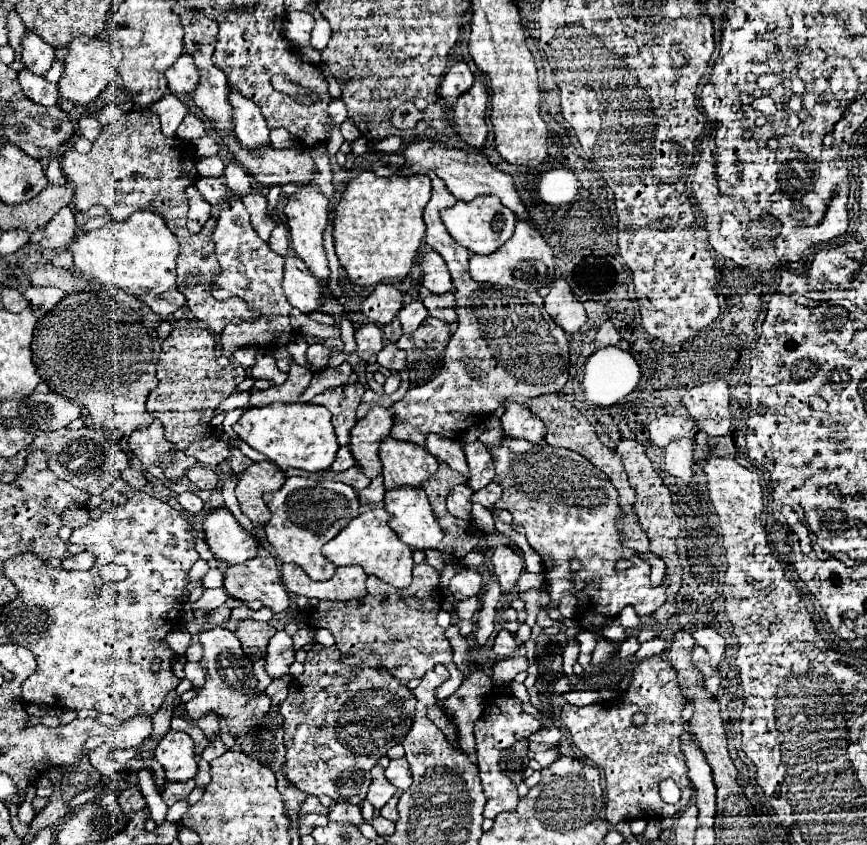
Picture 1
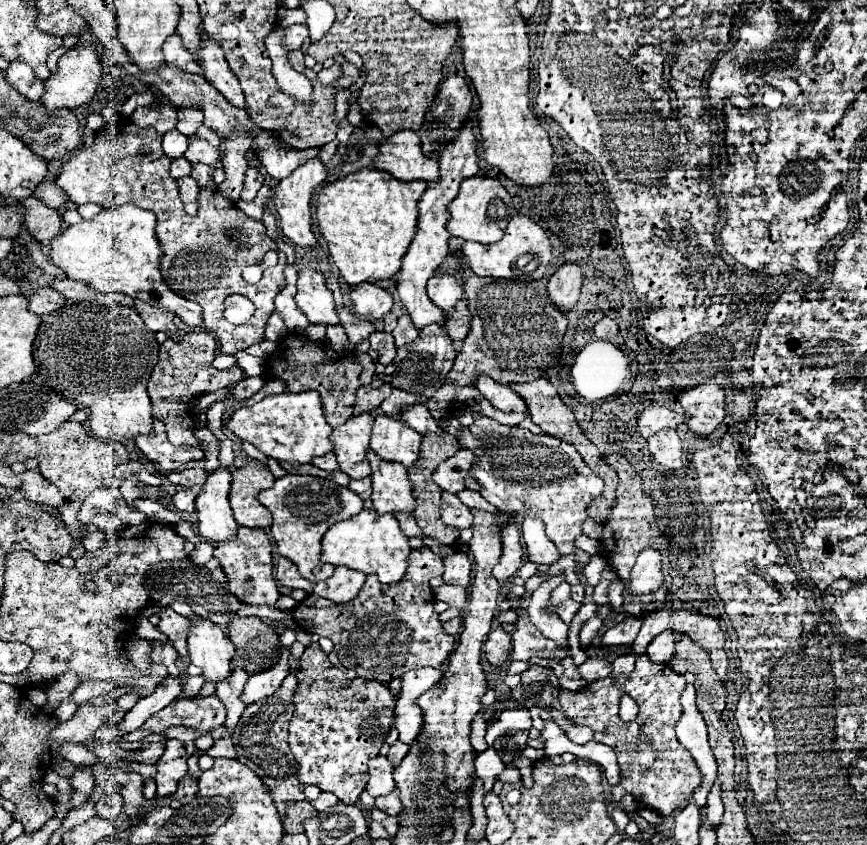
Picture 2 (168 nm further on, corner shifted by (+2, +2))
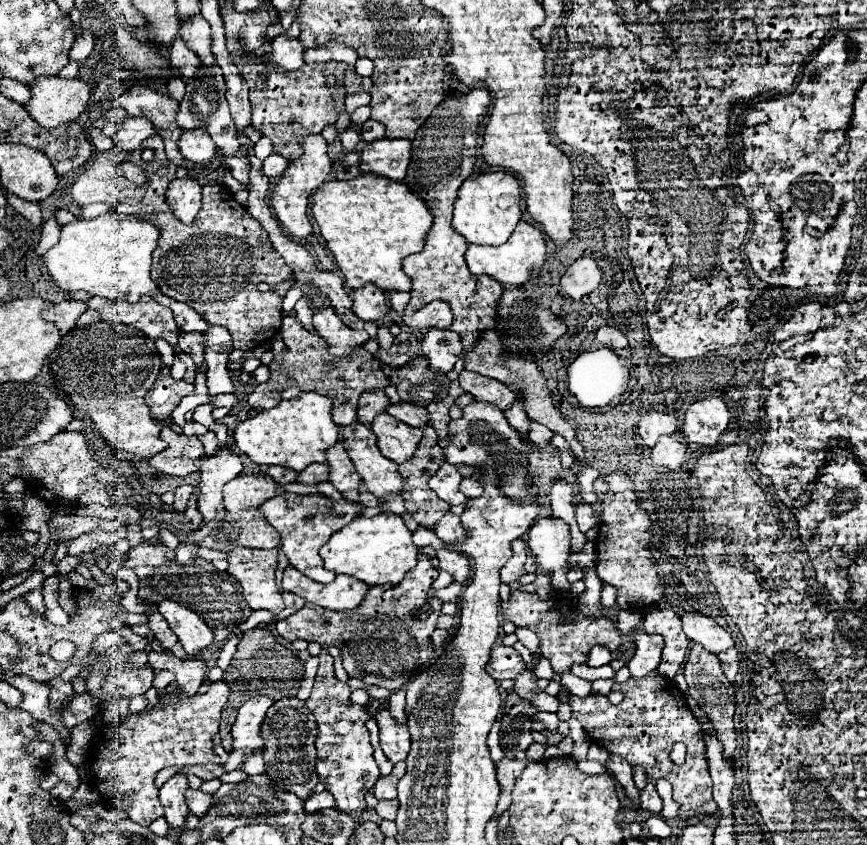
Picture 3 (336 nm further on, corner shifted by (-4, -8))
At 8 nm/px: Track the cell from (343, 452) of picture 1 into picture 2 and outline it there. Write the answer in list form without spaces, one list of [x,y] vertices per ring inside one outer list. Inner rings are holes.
[[[328,452],[328,454],[322,456],[322,458],[314,458],[312,464],[318,466],[320,470],[328,470],[328,472],[338,470],[338,462],[336,462],[336,454],[334,454],[334,452]]]

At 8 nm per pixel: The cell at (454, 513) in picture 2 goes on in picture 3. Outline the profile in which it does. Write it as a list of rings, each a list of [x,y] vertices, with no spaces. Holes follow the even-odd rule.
[[[446,512],[446,514],[436,522],[434,532],[436,532],[436,536],[442,538],[442,540],[458,540],[458,538],[466,536],[460,518],[454,516],[452,512]]]

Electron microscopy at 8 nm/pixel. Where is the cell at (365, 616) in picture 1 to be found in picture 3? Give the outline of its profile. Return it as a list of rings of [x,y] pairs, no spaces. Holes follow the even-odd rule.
[[[420,554],[416,568],[408,572],[398,586],[370,586],[360,606],[374,608],[374,612],[362,612],[362,616],[358,616],[356,610],[334,612],[306,602],[304,608],[286,620],[276,622],[276,632],[286,642],[300,638],[306,642],[318,642],[322,646],[336,646],[350,678],[360,678],[368,684],[384,686],[394,692],[416,678],[434,660],[430,634],[434,632],[436,618],[440,614],[426,610],[424,606],[428,604],[428,590],[436,576],[438,570],[432,568],[430,558]]]

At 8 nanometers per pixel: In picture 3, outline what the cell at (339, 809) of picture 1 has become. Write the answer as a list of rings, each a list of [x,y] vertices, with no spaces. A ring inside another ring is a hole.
[[[324,790],[324,792],[314,792],[312,796],[308,796],[306,800],[304,800],[304,810],[306,812],[320,812],[320,810],[324,810],[324,808],[332,808],[334,806],[334,796],[328,792],[328,790]]]

